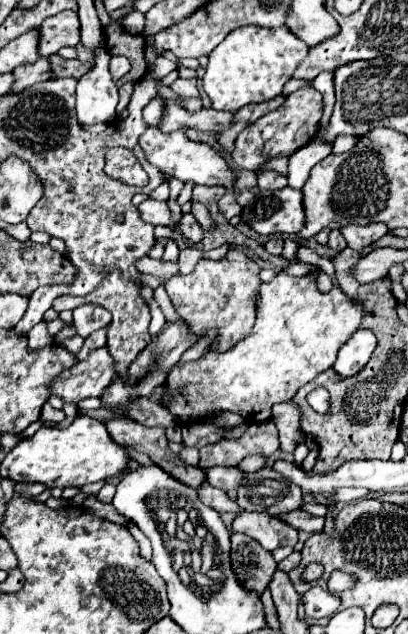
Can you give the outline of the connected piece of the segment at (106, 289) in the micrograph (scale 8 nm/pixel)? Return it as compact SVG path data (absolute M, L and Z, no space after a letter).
M111 270L103 284L93 292L93 294L87 294L87 296L81 296L81 298L75 298L75 296L59 296L55 302L53 302L53 308L57 312L63 312L63 310L73 310L75 306L81 306L85 302L95 302L95 304L101 304L105 306L107 310L111 310L113 314L113 322L111 322L111 328L109 328L109 334L107 334L107 348L111 352L111 356L115 358L115 370L119 376L125 376L127 374L127 368L129 364L135 360L135 356L149 344L149 308L145 306L143 298L139 296L137 292L137 286L129 280L125 280L117 270Z

